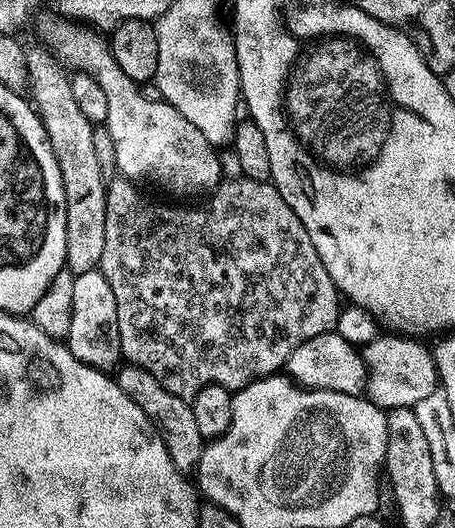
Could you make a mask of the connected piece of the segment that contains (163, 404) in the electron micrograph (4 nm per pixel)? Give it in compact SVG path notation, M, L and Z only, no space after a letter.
M122 364L116 370L115 380L119 391L123 391L123 395L127 395L127 399L131 399L139 407L139 411L147 415L147 419L151 419L151 423L157 428L157 434L167 447L167 455L171 455L171 463L175 463L181 473L192 474L207 444L207 438L199 435L192 404L186 398L171 395L171 391L167 391L167 387L163 387L163 383L159 383L159 379L151 375L151 371L143 371L143 367L138 365Z

